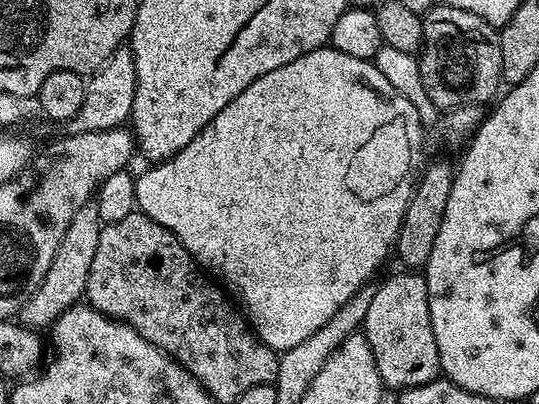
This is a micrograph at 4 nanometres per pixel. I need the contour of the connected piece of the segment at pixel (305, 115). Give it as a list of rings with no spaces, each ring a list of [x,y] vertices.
[[[330,44],[319,46],[314,52],[306,52],[306,56],[298,56],[298,60],[294,60],[282,68],[274,68],[274,72],[266,72],[266,76],[258,76],[258,80],[254,80],[254,84],[250,84],[250,88],[246,88],[246,92],[234,96],[234,100],[230,100],[230,104],[226,104],[226,108],[222,108],[222,112],[218,112],[218,116],[214,116],[214,120],[210,120],[210,124],[206,124],[206,128],[202,128],[202,132],[198,132],[198,136],[194,136],[194,140],[190,140],[190,144],[186,144],[186,148],[182,148],[182,152],[178,152],[173,158],[166,159],[165,162],[149,165],[147,167],[149,170],[144,175],[139,175],[138,178],[136,205],[139,213],[150,216],[150,220],[162,224],[162,228],[169,230],[187,248],[197,266],[223,283],[227,293],[238,303],[239,309],[248,325],[252,327],[256,337],[261,342],[266,343],[271,350],[283,352],[294,348],[294,344],[302,344],[302,340],[306,340],[306,336],[314,336],[314,332],[318,332],[318,328],[322,328],[326,324],[326,320],[330,320],[330,316],[334,316],[334,312],[338,312],[338,308],[342,308],[342,304],[346,304],[346,300],[350,300],[359,290],[365,289],[369,285],[368,281],[379,272],[380,265],[387,260],[388,254],[390,258],[396,244],[396,238],[399,236],[404,223],[406,208],[410,204],[412,193],[416,190],[418,171],[421,169],[420,130],[422,131],[422,123],[414,104],[410,104],[410,100],[406,100],[406,96],[402,96],[402,92],[398,92],[398,88],[394,88],[394,84],[390,84],[390,80],[386,80],[386,76],[382,76],[382,72],[378,72],[375,61],[358,56],[346,56],[346,52],[338,52]]]

